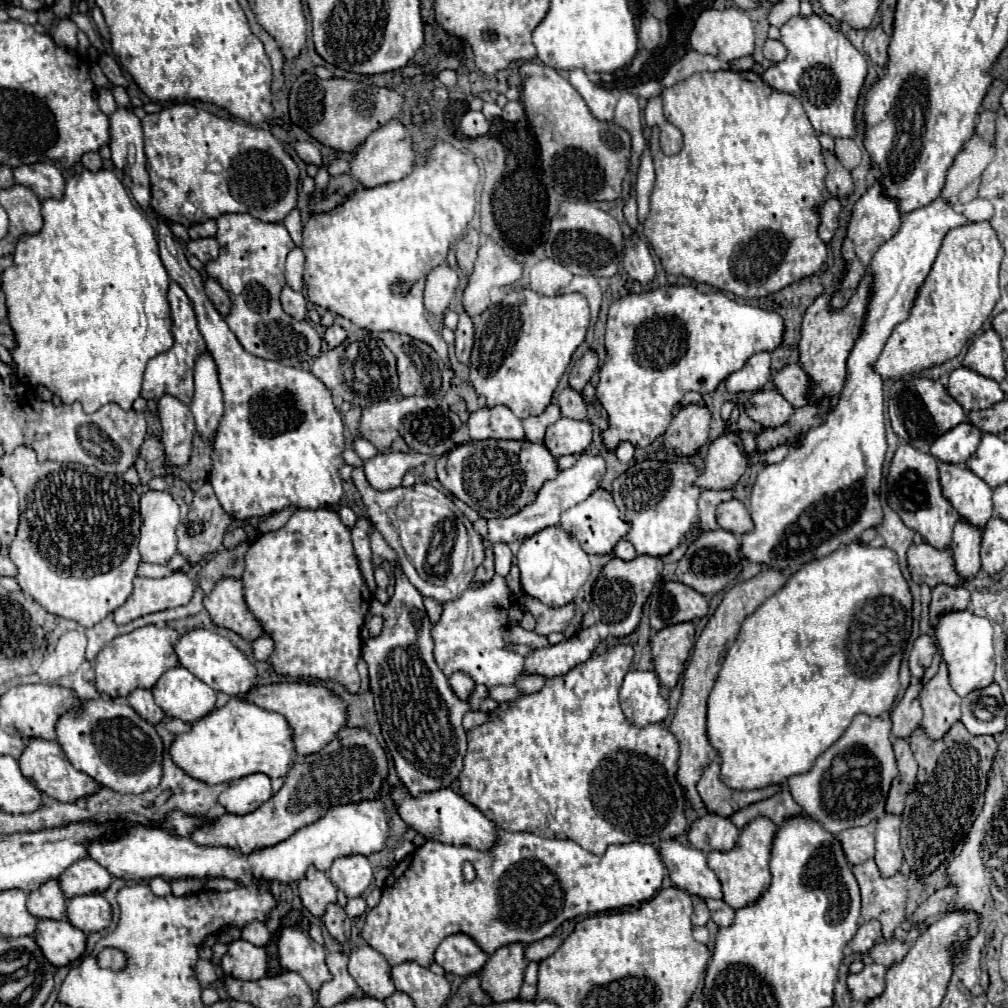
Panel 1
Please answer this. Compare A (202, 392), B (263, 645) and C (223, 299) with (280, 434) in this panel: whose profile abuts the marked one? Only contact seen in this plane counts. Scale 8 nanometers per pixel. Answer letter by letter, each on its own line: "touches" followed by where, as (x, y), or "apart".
A: touches (220, 388)
B: apart
C: touches (211, 301)

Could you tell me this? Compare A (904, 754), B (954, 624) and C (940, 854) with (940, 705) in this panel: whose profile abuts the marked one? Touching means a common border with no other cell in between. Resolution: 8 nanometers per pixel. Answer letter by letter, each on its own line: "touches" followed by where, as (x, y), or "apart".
A: apart
B: touches (949, 680)
C: touches (937, 739)

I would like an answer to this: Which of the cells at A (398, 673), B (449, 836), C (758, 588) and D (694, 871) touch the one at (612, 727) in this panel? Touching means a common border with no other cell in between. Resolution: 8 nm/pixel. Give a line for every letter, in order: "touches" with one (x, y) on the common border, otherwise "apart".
A: touches (464, 755)
B: touches (478, 809)
C: touches (677, 761)
D: touches (667, 839)

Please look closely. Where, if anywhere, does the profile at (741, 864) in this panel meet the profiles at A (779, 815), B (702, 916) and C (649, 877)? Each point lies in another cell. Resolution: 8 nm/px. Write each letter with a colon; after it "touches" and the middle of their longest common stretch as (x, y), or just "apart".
A: touches (758, 817)
B: apart
C: apart

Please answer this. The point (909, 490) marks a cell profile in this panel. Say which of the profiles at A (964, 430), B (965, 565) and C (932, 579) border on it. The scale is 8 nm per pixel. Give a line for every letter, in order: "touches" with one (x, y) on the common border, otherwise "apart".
A: touches (933, 456)
B: touches (952, 534)
C: touches (933, 546)

